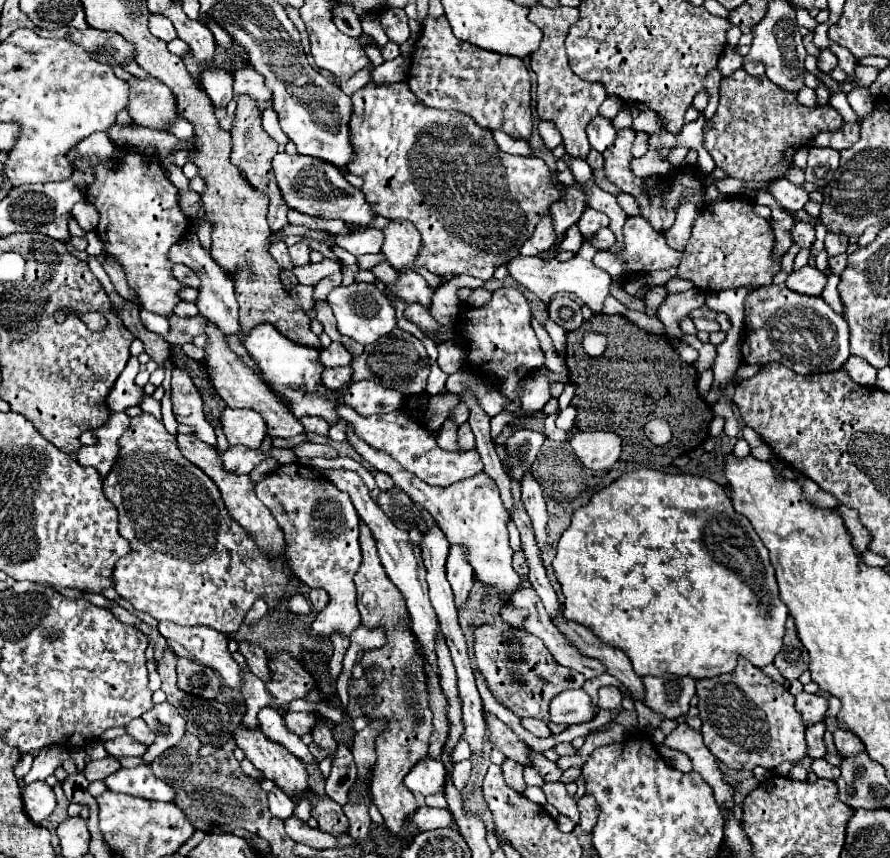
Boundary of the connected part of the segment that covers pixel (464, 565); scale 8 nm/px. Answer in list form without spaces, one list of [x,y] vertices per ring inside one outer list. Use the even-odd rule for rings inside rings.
[[[452,544],[448,562],[446,562],[448,582],[454,590],[456,606],[464,604],[464,600],[468,598],[468,592],[472,588],[472,578],[474,578],[474,570],[470,568],[470,562],[466,560],[464,554],[466,554],[466,548],[458,548],[458,544]]]

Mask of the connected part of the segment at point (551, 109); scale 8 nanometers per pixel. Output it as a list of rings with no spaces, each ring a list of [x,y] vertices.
[[[536,6],[536,8],[530,8],[528,20],[534,22],[544,34],[540,48],[536,52],[532,52],[532,56],[530,56],[532,70],[538,74],[536,112],[542,120],[550,120],[556,124],[556,128],[560,130],[560,134],[564,138],[564,146],[566,146],[568,154],[572,154],[576,158],[586,158],[586,154],[590,152],[590,144],[586,138],[586,124],[598,116],[598,108],[606,100],[608,94],[602,88],[602,84],[582,80],[568,66],[564,40],[566,40],[568,28],[574,26],[574,22],[578,22],[578,8],[560,6],[560,8],[552,10],[552,8]]]

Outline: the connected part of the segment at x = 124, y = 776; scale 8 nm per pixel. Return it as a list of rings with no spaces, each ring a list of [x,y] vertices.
[[[150,766],[120,768],[118,772],[110,774],[104,782],[112,792],[124,792],[148,800],[164,800],[164,802],[174,800],[174,788],[156,778]]]

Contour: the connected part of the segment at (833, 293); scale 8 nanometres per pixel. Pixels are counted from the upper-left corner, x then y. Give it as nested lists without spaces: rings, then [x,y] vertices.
[[[828,274],[828,284],[826,284],[826,288],[824,288],[824,292],[822,292],[822,298],[840,314],[840,316],[844,316],[844,302],[842,302],[842,298],[840,298],[840,294],[838,294],[838,276],[834,276],[834,274]]]

